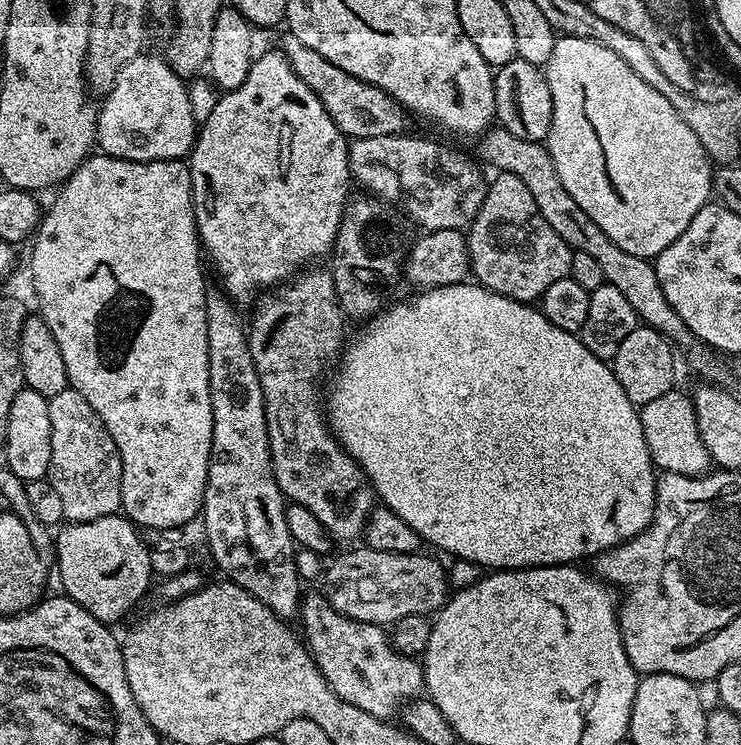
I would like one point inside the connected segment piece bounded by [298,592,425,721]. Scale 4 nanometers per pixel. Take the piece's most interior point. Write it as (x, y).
(360, 663)

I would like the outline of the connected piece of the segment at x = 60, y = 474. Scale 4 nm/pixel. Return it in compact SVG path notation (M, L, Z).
M63 388L48 401L50 434L46 455L50 458L47 481L62 500L63 519L73 524L90 522L121 511L122 462L114 438L104 429L96 411L81 392Z

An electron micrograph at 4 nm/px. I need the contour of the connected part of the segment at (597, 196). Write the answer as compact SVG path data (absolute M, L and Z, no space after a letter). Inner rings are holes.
M557 35L554 42L554 51L550 54L547 65L543 69L543 74L548 79L550 98L552 99L552 121L550 122L546 147L550 158L554 162L554 170L558 170L558 178L562 178L562 186L566 186L566 194L570 194L570 198L574 198L574 202L578 202L580 209L618 247L626 250L626 254L634 254L645 258L654 258L658 254L662 254L662 250L666 250L666 246L670 246L670 242L674 242L674 238L678 238L678 234L682 234L682 230L686 230L686 226L690 226L690 218L694 218L694 214L698 214L698 210L702 210L713 195L714 164L709 159L706 150L703 149L702 142L698 140L693 130L686 126L681 114L670 106L670 102L662 94L654 90L649 83L644 82L622 58L614 54L613 50L608 50L598 41L592 41L586 37Z

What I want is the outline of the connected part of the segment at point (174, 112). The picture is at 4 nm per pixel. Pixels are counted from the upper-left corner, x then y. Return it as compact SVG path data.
M142 52L124 66L112 87L99 105L96 132L99 149L107 156L128 161L164 161L187 157L198 135L198 122L194 120L192 102L184 86L183 77L177 75L163 57L148 56Z

